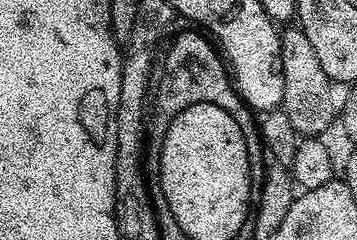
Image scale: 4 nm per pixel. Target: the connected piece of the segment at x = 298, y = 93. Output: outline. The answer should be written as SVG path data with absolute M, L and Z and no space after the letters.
M288 26L280 32L280 57L282 58L282 78L284 79L284 103L282 110L290 118L294 130L304 138L316 138L331 126L338 116L338 100L332 97L333 81L328 79L310 38L299 26Z

